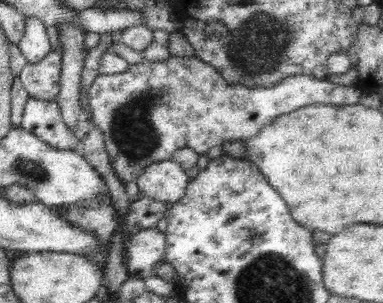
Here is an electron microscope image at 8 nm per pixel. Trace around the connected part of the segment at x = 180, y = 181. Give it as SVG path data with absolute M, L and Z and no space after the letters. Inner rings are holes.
M171 160L153 162L137 178L140 192L159 202L175 204L185 196L189 177L181 165Z

